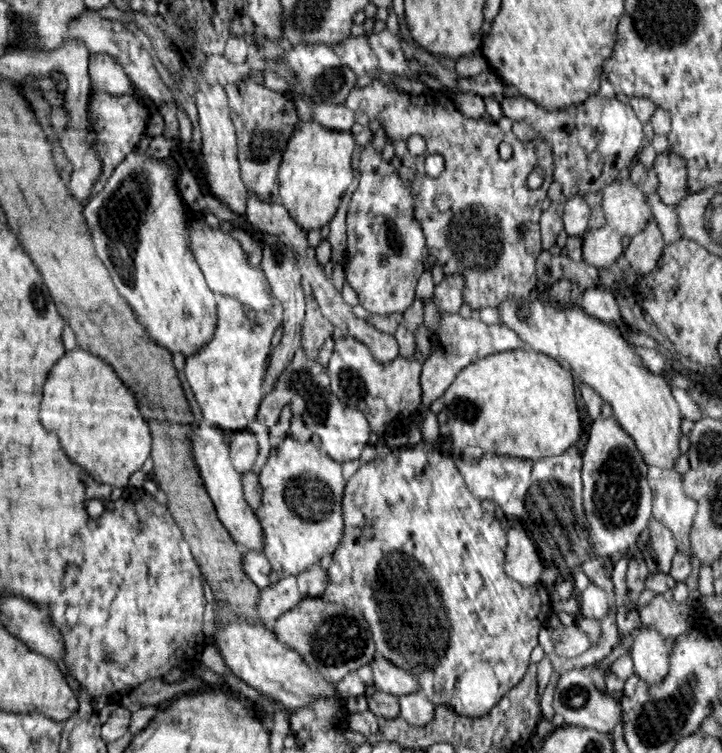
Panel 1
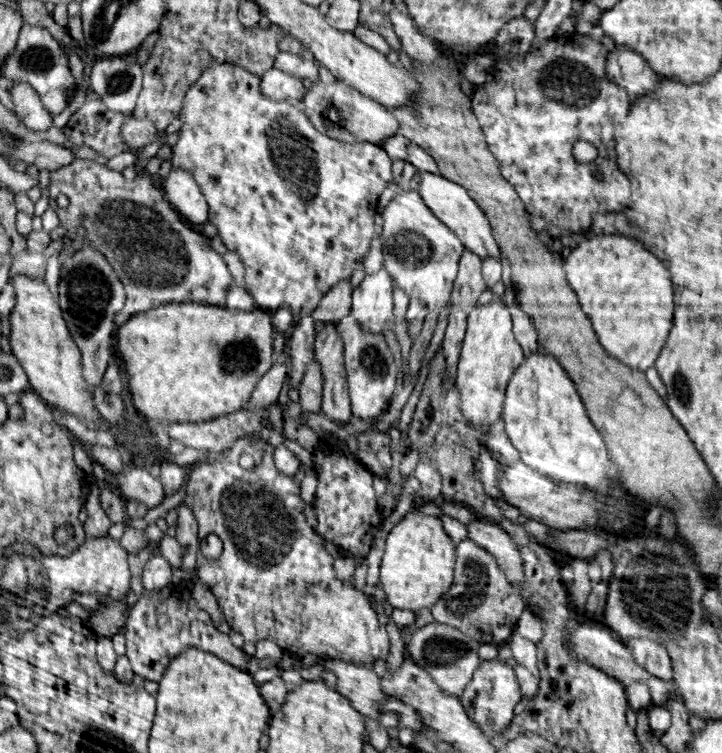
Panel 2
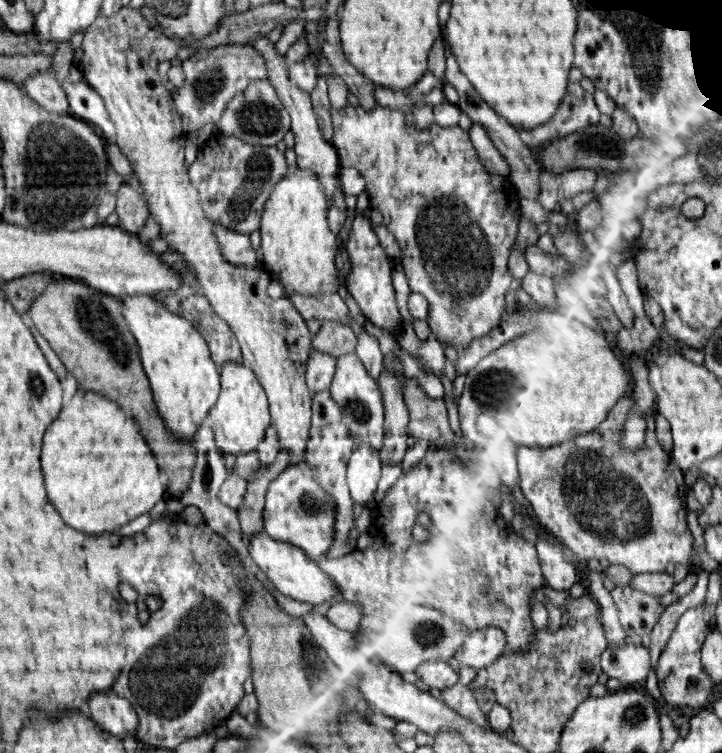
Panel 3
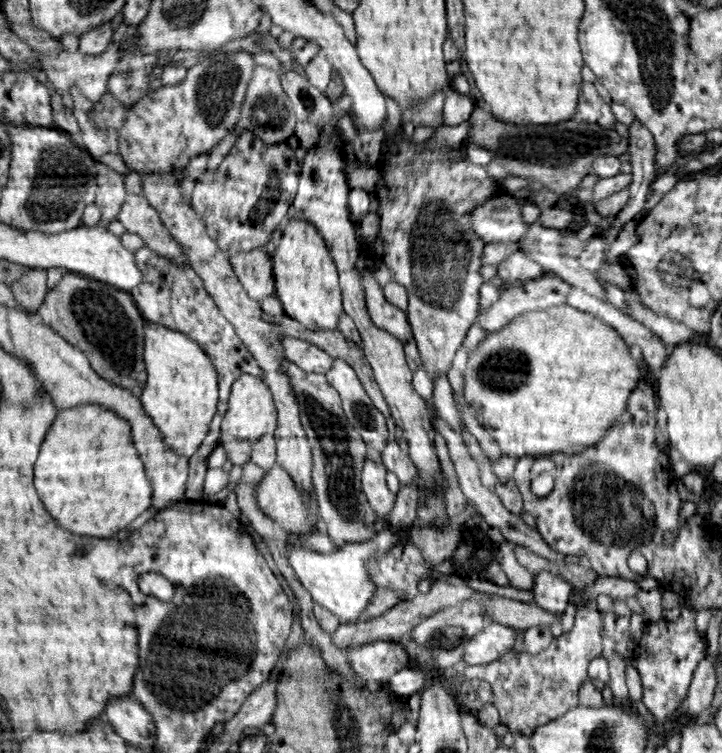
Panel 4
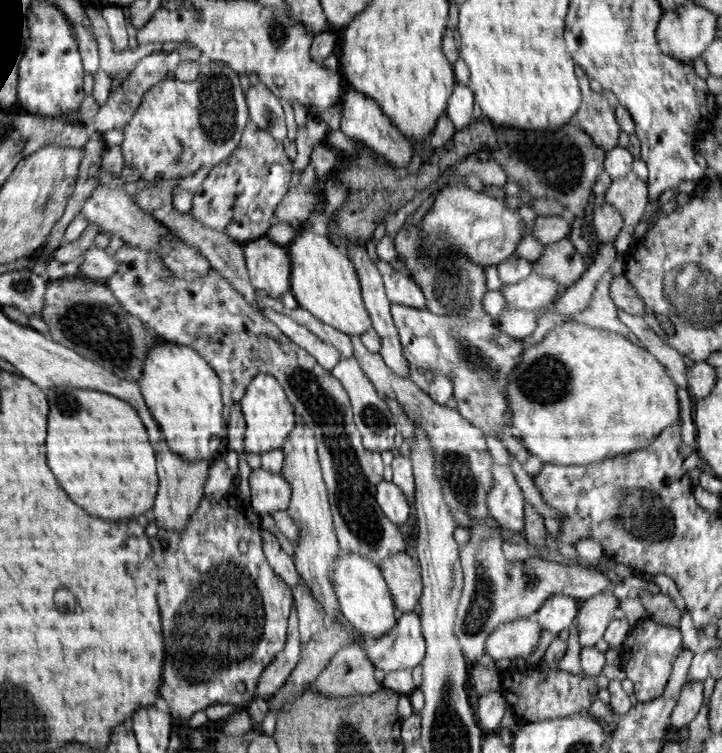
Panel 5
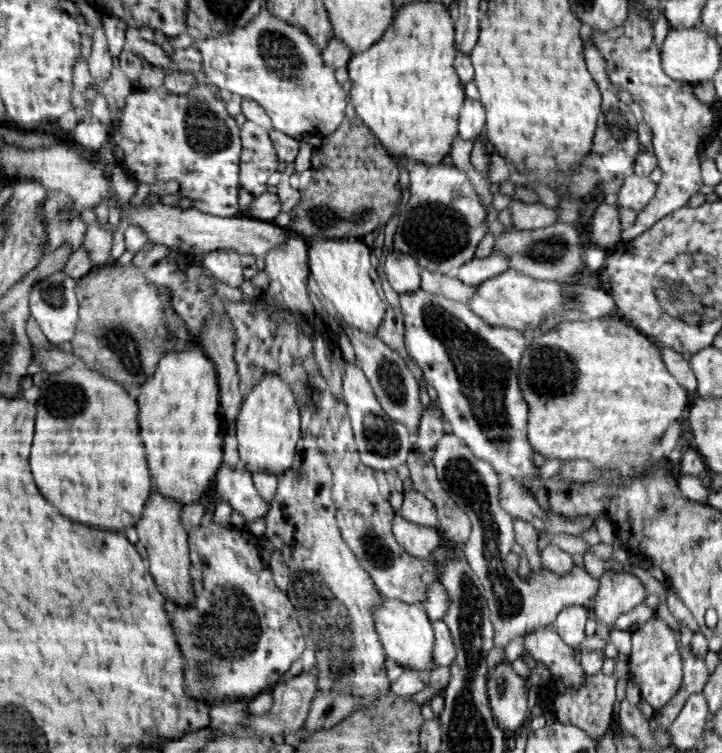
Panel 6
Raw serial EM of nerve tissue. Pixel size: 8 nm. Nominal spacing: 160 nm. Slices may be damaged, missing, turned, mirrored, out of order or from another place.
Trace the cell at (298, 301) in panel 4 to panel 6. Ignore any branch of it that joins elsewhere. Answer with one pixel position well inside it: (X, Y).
(344, 272)

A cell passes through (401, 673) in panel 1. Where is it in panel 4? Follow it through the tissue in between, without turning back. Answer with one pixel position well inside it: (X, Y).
(495, 641)

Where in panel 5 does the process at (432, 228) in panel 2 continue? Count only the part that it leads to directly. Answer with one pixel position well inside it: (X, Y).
(269, 492)

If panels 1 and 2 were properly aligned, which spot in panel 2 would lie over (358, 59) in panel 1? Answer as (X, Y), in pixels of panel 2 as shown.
(396, 686)

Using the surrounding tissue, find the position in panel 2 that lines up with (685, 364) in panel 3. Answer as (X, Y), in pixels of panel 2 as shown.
(33, 364)

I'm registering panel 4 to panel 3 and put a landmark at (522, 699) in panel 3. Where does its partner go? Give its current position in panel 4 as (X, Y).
(510, 704)

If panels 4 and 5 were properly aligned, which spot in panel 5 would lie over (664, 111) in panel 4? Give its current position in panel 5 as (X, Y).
(652, 106)

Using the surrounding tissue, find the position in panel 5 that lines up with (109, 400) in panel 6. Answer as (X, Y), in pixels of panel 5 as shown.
(111, 399)

